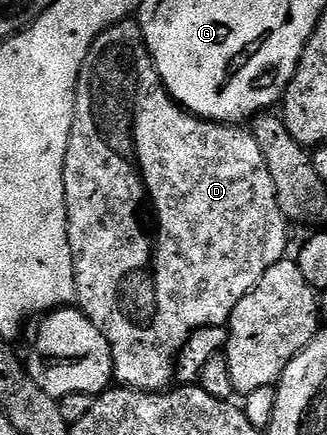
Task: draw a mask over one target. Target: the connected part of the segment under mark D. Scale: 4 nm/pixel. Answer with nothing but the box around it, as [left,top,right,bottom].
[63,19,289,393]

